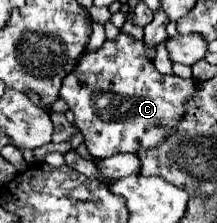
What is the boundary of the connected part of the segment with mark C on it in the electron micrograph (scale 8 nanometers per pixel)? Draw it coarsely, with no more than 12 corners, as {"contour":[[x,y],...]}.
{"contour":[[121,32],[59,98],[91,156],[157,148],[193,78],[161,74]]}

